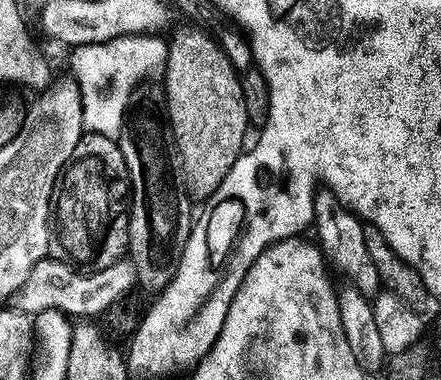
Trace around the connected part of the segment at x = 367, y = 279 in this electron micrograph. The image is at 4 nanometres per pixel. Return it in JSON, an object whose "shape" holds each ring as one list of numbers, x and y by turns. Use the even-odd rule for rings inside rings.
{"shape":[[320,190,315,199,315,230,320,250,324,258,338,274,341,273,350,283,354,290,359,291,367,298,376,298,382,290,380,273,373,263,373,257,366,248,366,226,358,216,352,214,350,210,331,191]]}

